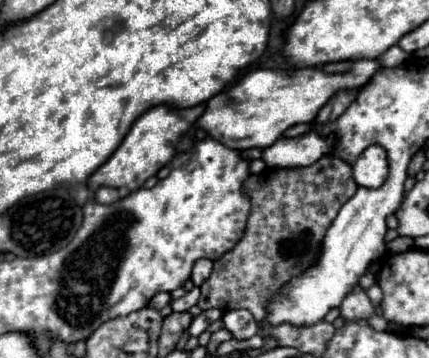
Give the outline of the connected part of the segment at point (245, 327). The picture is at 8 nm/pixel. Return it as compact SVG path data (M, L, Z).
M248 309L226 311L222 321L224 321L224 329L230 331L236 339L248 339L258 333L258 323Z

